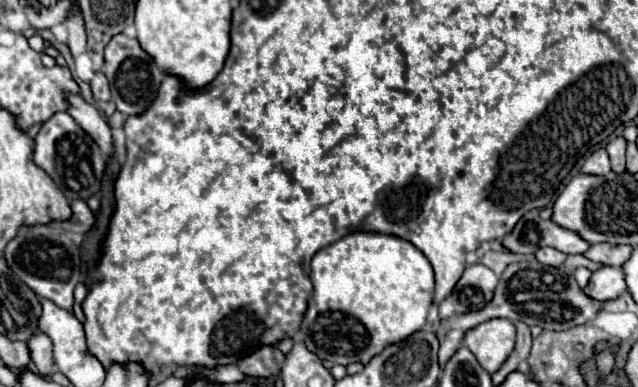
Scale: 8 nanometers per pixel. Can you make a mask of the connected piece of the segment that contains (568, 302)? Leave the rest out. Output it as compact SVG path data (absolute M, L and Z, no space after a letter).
M537 259L511 263L503 271L499 285L493 293L493 299L485 307L481 307L477 311L463 313L463 315L455 315L451 319L441 319L439 329L435 333L439 339L439 367L443 369L445 363L463 345L463 337L469 329L473 329L479 323L485 323L489 319L505 317L509 321L523 321L529 327L539 325L541 329L565 331L565 329L583 325L587 319L593 319L599 313L599 309L601 309L601 303L585 297L585 293L577 287L577 281L573 275L563 273L557 267L541 265Z

